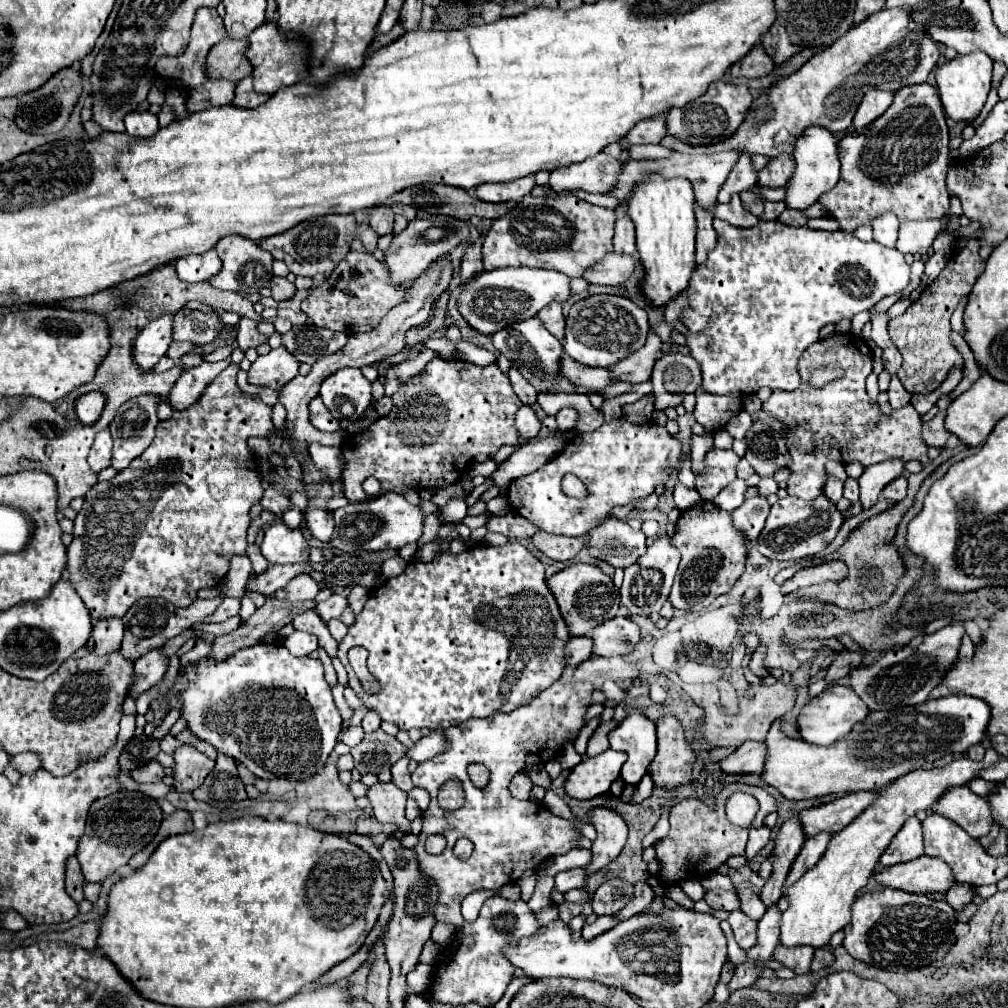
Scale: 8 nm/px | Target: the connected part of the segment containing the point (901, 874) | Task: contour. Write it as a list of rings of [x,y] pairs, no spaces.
[[[923,854],[913,862],[883,868],[879,874],[875,874],[875,878],[883,886],[907,890],[913,894],[931,894],[931,892],[945,894],[955,884],[953,870],[947,864],[943,864],[943,860],[927,854]]]

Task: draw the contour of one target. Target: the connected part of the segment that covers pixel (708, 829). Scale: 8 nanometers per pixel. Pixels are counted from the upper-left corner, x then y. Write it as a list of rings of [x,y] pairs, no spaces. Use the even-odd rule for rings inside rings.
[[[727,784],[721,788],[721,792],[715,796],[715,808],[707,806],[703,800],[699,798],[685,798],[679,804],[675,804],[671,808],[671,830],[669,834],[659,840],[655,844],[657,850],[657,862],[661,866],[657,878],[663,886],[675,886],[683,880],[689,878],[705,878],[709,872],[717,870],[721,864],[725,864],[729,858],[733,856],[745,856],[745,844],[747,844],[747,836],[749,836],[749,828],[741,828],[741,826],[733,826],[727,818],[725,818],[725,798],[731,796],[735,790],[745,790],[751,796],[755,796],[759,800],[759,812],[751,824],[751,828],[761,828],[763,820],[769,812],[777,810],[777,802],[775,798],[761,786],[747,786],[747,784]]]

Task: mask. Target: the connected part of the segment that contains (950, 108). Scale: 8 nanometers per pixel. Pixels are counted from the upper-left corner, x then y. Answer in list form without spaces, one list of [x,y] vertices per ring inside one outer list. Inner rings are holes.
[[[983,52],[957,56],[957,58],[949,60],[947,64],[943,64],[941,68],[937,68],[935,76],[937,76],[939,98],[941,98],[945,114],[951,120],[969,124],[979,116],[979,112],[983,110],[983,106],[987,102],[987,94],[991,90],[991,68],[993,68],[993,62]]]

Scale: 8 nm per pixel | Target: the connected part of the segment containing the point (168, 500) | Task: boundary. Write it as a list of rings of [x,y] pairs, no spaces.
[[[229,364],[201,394],[201,398],[189,406],[187,410],[175,410],[169,420],[161,420],[157,426],[157,434],[151,442],[151,446],[137,456],[129,468],[125,468],[123,472],[119,472],[119,482],[117,482],[117,492],[111,490],[111,494],[105,498],[103,496],[103,482],[97,482],[85,496],[85,504],[81,508],[81,512],[75,518],[75,528],[73,528],[73,542],[67,548],[67,568],[71,572],[69,580],[73,584],[73,588],[77,590],[77,594],[83,598],[87,610],[91,612],[93,620],[101,620],[107,616],[125,616],[125,612],[131,608],[131,604],[143,596],[161,596],[165,600],[169,600],[175,606],[189,606],[193,604],[197,592],[201,588],[213,588],[219,586],[221,580],[225,578],[225,574],[229,572],[231,566],[231,558],[233,556],[243,556],[247,552],[247,528],[251,524],[249,518],[249,510],[253,504],[261,502],[263,492],[265,492],[265,484],[263,484],[263,476],[257,470],[257,462],[255,456],[251,452],[251,448],[247,446],[247,438],[251,436],[261,436],[265,438],[269,432],[273,432],[273,420],[271,420],[271,406],[265,404],[259,396],[249,396],[243,394],[237,386],[237,372],[239,372],[239,364]]]

